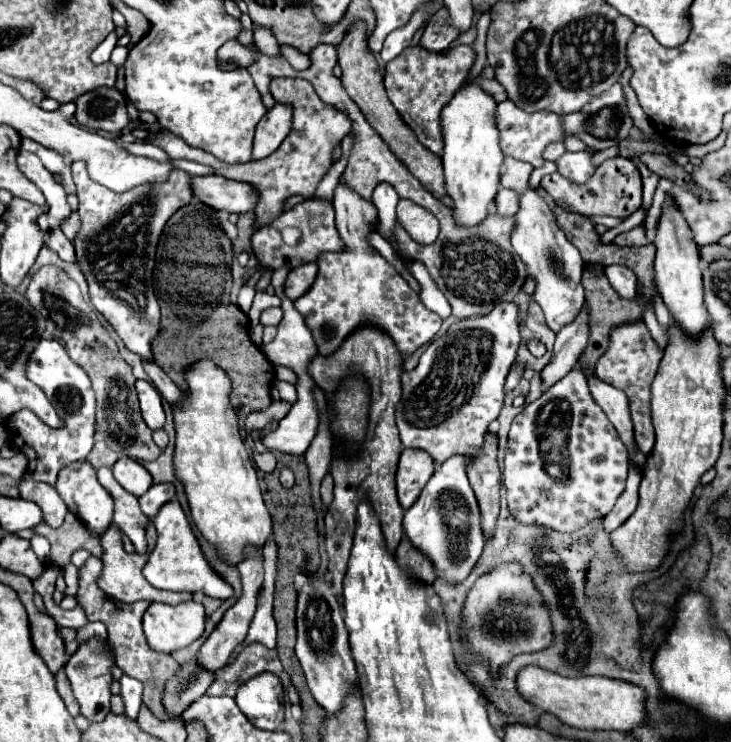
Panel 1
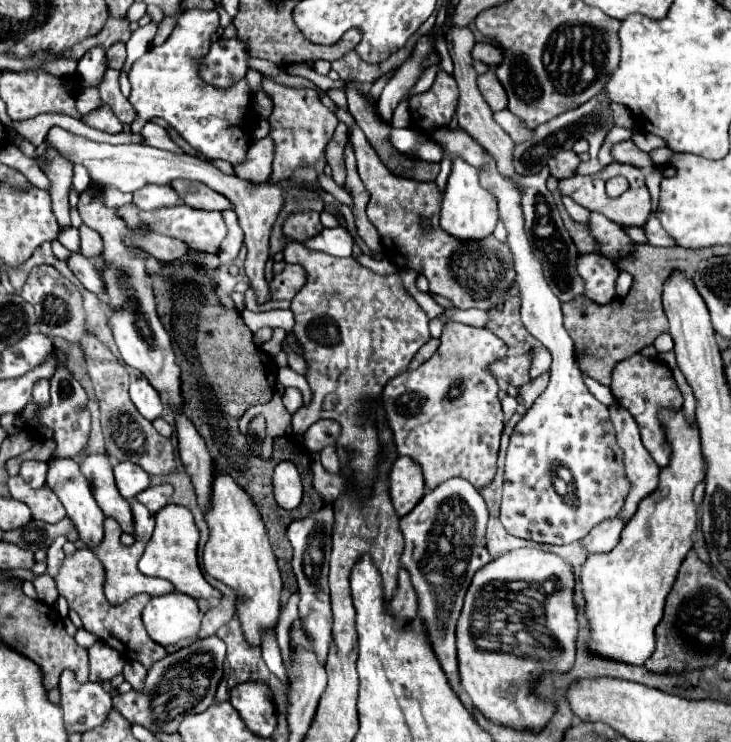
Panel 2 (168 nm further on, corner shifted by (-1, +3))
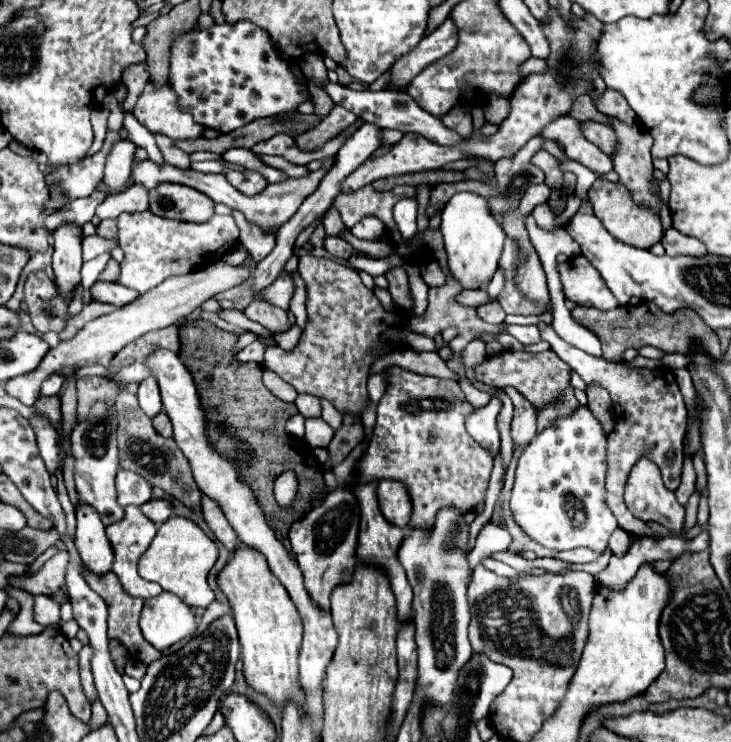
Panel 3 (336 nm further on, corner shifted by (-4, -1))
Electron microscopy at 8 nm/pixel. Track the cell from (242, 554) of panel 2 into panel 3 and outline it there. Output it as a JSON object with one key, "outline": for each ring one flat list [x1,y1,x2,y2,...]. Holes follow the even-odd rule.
{"outline":[[240,544,226,566,218,572,216,584,226,594,236,620,248,684,266,694,278,706,284,706,290,696,300,698,300,686,296,686,298,650,302,642,300,616,296,614,284,586,272,574,266,558,258,550]]}

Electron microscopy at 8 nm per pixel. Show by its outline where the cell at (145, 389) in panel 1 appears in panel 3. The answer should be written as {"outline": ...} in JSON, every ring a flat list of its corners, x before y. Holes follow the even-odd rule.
{"outline":[[148,376,146,380,140,382,138,386,138,404,144,410,148,418,154,418,156,414,162,412,162,400,160,400,160,390,156,384,156,378]]}

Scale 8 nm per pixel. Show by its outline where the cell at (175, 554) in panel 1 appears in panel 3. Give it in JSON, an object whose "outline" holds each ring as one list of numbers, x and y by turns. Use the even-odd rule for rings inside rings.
{"outline":[[172,516,158,528,158,534,154,536,150,548,140,558,138,570,144,580,158,582,164,590,176,594,188,606,206,608,214,600,214,592,208,586,206,576,214,566,216,558,218,558,216,544,202,532,198,524,182,516]]}

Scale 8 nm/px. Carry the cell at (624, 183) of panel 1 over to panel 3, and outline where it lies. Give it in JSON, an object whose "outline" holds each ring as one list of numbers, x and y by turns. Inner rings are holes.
{"outline":[[602,180,600,188,590,188,588,190,588,202,594,208,594,214,602,220,604,228,608,228,610,234,614,234,616,238,620,238,622,242,626,242,630,246,650,248,652,244,656,244,660,240,660,234,664,234,664,230,660,226,660,218,652,210,636,204,632,200,630,190,626,186,622,186,622,182]]}

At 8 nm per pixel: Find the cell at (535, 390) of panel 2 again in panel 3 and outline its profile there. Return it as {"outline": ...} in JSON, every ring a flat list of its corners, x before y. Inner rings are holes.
{"outline":[[504,388,504,392,510,396,514,404,514,418,512,418,512,442,514,446,528,444,536,434,536,416,538,410,532,402,528,402,518,390]]}

